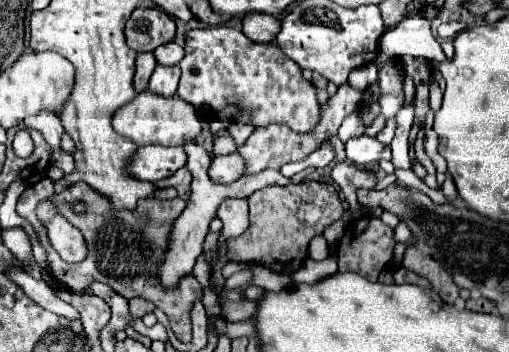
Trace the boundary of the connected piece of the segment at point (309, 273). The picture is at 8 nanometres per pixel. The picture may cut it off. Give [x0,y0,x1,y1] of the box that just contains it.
[291,253,337,283]

